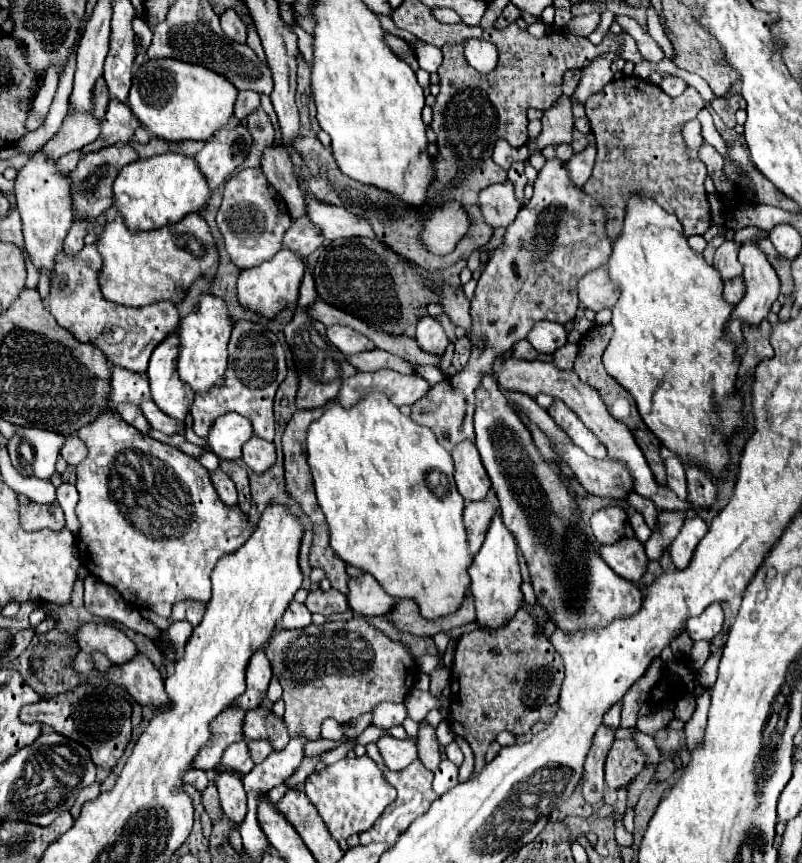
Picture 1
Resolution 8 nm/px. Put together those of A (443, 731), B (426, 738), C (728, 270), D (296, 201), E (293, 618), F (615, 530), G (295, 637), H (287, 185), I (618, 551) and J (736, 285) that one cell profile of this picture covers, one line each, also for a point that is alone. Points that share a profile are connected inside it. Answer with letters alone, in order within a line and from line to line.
A
B
C
D H
E
F
G
I
J

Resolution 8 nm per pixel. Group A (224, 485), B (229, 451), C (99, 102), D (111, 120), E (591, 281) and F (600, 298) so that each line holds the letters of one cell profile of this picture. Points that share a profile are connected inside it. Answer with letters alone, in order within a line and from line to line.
A
B
C
D
E F

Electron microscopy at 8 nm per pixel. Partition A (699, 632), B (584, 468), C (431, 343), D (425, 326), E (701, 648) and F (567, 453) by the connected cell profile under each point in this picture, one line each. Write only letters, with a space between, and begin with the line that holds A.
A
B F
C D
E

